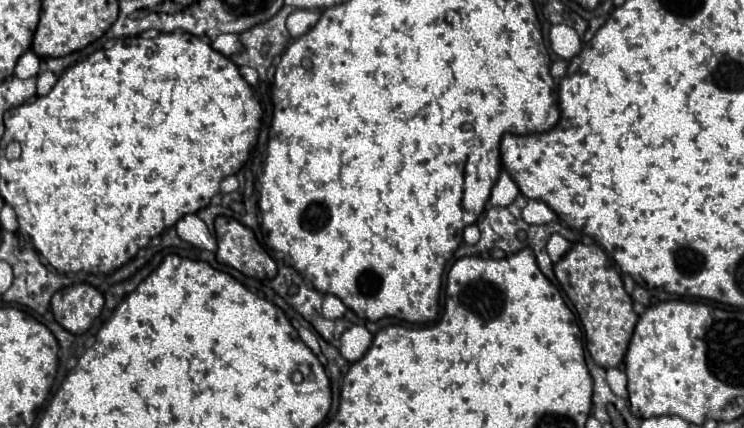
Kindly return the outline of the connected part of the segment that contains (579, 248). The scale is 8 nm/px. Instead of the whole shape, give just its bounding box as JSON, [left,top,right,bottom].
[553,242,639,368]

